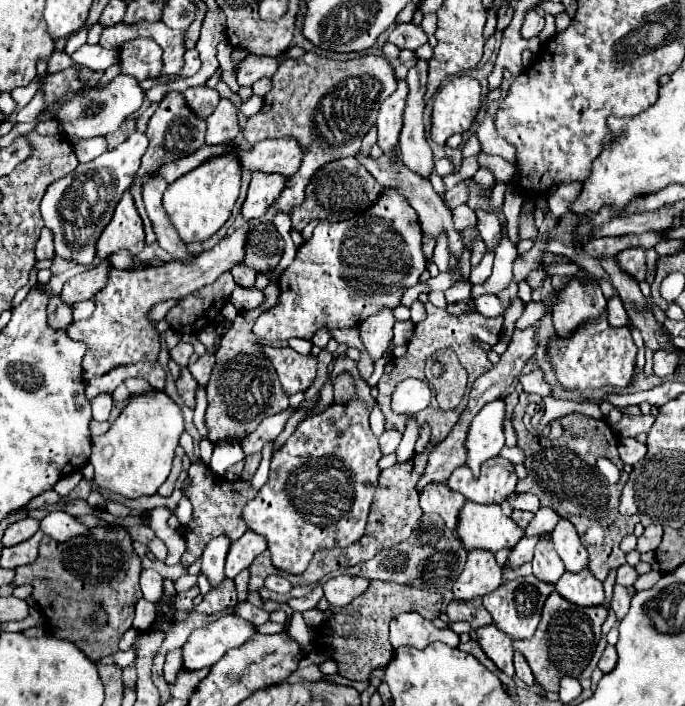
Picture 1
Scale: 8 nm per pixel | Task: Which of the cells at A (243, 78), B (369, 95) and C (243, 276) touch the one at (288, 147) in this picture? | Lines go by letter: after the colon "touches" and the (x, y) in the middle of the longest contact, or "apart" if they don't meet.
A: apart
B: touches (282, 137)
C: apart

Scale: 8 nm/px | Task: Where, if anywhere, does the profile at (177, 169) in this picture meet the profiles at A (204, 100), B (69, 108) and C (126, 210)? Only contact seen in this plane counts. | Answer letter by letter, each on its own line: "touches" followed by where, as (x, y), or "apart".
A: apart
B: apart
C: apart

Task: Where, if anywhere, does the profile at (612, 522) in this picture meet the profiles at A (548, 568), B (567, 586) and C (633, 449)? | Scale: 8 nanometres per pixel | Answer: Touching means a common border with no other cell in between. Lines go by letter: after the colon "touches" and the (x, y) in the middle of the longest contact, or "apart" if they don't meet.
A: apart
B: touches (594, 575)
C: touches (618, 452)

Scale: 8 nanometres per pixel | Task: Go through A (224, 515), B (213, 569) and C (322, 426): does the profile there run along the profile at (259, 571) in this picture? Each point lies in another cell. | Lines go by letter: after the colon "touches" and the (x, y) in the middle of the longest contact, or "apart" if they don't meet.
A: apart
B: apart
C: touches (271, 561)

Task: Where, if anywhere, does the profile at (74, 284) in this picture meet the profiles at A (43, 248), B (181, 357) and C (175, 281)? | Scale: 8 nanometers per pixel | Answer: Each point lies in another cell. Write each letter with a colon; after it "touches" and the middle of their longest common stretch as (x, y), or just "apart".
A: apart
B: apart
C: touches (104, 284)

